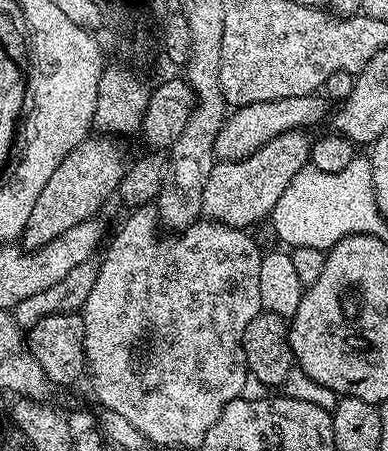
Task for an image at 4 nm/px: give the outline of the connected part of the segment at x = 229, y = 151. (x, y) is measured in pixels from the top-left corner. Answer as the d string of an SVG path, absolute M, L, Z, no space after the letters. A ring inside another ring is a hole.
M304 93L294 97L276 97L263 103L251 103L234 108L228 114L223 127L213 137L213 156L217 161L238 161L251 155L284 133L308 130L308 125L317 125L331 113L330 102L317 93Z

